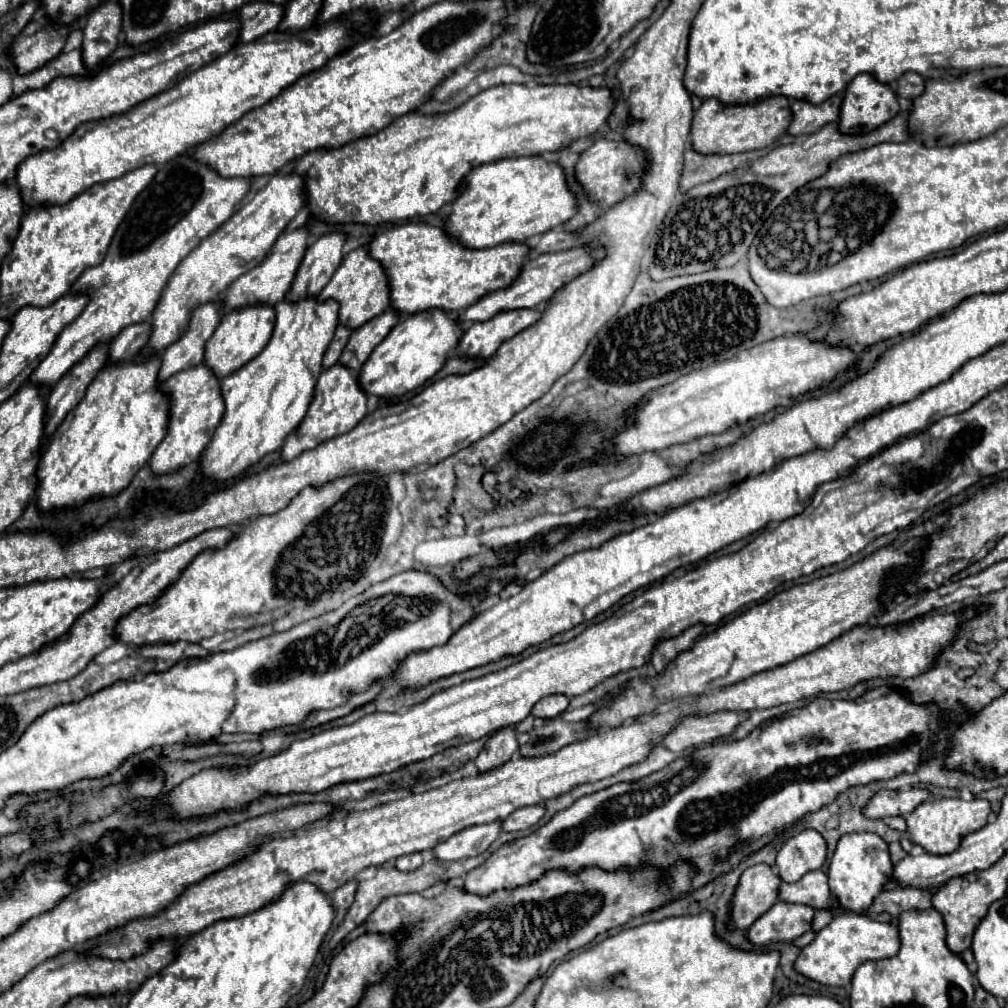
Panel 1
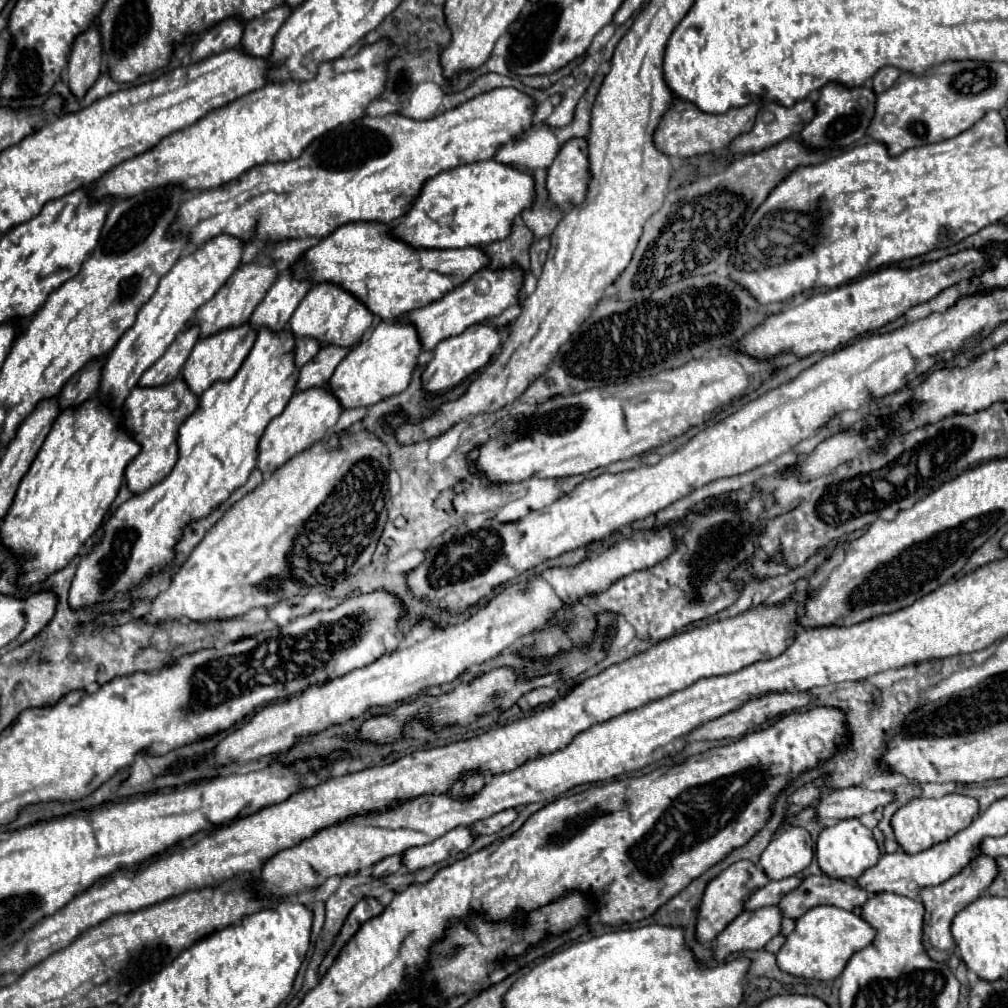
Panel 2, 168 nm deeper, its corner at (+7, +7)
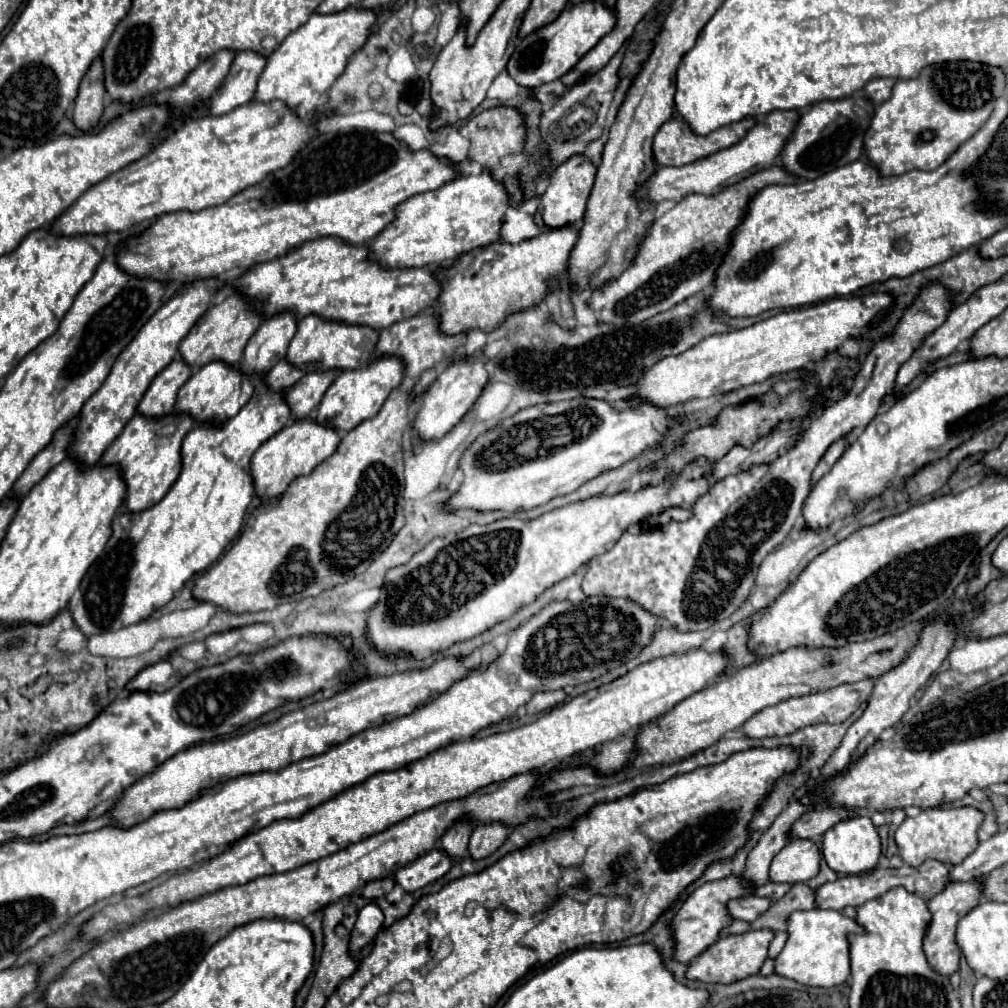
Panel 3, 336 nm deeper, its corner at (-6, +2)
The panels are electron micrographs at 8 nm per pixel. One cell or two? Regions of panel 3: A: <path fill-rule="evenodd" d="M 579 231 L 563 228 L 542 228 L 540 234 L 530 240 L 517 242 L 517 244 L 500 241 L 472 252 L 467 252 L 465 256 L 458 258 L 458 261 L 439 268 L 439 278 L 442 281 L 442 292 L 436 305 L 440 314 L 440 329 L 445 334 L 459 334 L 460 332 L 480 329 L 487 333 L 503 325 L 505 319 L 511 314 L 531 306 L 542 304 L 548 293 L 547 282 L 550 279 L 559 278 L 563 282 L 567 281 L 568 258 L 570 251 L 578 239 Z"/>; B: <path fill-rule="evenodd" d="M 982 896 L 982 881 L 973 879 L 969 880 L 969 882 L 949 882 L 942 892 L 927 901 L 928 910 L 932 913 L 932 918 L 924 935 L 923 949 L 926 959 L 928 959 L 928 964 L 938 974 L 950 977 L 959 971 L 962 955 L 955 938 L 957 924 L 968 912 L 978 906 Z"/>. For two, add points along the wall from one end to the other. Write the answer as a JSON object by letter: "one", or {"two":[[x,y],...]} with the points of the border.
{"A":"one","B":"one"}

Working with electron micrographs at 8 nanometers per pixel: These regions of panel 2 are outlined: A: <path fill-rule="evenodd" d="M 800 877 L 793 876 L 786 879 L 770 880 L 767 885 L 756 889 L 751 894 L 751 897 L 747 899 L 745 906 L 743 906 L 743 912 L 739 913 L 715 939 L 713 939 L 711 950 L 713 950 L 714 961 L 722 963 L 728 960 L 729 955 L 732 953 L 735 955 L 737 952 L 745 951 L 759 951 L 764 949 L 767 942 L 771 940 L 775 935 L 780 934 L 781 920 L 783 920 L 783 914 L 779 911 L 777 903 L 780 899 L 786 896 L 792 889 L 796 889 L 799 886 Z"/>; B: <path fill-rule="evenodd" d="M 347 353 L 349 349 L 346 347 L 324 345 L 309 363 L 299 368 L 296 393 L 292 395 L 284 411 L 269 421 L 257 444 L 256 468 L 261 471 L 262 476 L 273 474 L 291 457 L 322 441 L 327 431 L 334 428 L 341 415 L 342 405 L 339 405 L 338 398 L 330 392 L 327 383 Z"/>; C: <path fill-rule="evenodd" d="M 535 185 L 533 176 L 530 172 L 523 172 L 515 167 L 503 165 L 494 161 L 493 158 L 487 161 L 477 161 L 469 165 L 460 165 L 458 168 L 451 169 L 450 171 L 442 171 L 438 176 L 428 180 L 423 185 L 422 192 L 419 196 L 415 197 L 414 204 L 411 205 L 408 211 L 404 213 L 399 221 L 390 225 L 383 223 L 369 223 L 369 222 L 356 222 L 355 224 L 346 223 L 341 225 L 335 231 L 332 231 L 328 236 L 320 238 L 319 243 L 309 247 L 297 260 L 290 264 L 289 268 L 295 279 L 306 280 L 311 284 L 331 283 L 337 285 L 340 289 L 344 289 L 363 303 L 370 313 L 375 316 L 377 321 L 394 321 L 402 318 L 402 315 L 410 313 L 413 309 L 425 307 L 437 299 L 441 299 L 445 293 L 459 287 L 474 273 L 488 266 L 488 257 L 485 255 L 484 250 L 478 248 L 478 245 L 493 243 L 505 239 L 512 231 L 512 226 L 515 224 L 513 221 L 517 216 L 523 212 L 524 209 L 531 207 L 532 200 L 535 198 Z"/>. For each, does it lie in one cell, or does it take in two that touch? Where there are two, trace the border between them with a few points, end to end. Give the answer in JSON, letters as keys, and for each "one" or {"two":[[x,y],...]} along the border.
{"A":{"two":[[775,906],[767,905],[755,910],[743,910]]},"B":{"two":[[326,387],[324,385],[313,385],[310,388],[296,390]]},"C":{"two":[[391,225],[390,234],[392,236],[416,248],[462,248],[465,246],[476,246]]}}

